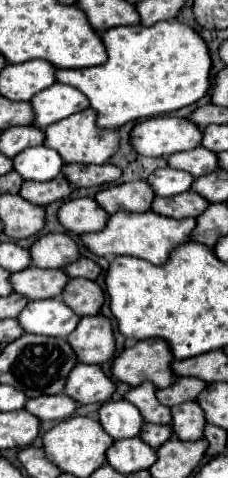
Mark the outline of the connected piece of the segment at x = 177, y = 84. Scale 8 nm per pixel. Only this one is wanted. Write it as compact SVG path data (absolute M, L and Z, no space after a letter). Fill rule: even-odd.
M176 19L162 21L152 27L132 25L132 27L112 27L102 35L102 41L108 49L108 61L104 65L88 69L58 69L56 81L80 89L88 99L90 107L98 113L100 127L122 127L128 121L164 115L182 107L188 107L202 99L210 89L210 69L212 57L206 41L186 23Z

